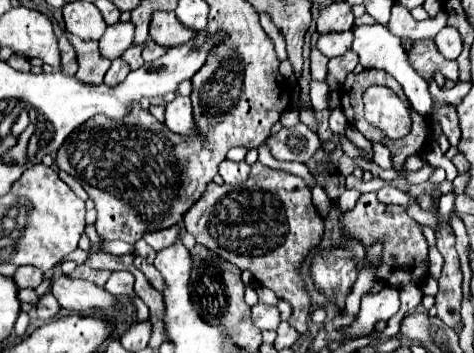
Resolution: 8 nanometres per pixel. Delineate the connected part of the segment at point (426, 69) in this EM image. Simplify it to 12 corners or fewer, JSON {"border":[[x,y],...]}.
{"border":[[433,38],[413,40],[407,60],[427,82],[441,72],[457,80],[457,62]]}

